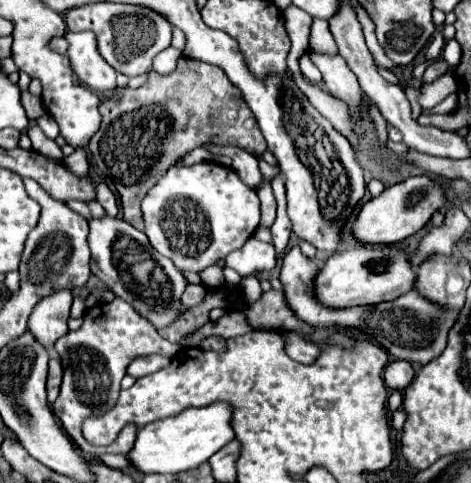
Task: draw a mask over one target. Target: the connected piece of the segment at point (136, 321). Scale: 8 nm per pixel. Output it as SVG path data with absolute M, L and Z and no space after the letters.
M114 297L114 301L110 303L98 303L86 309L82 327L78 331L68 331L64 337L60 337L54 343L54 349L58 351L64 367L60 395L52 403L52 411L60 419L62 429L72 437L76 447L88 455L96 457L100 457L102 453L126 455L126 449L134 445L136 427L122 429L118 439L108 447L92 447L84 443L84 437L80 435L80 423L88 415L102 415L104 411L114 407L120 393L120 381L126 375L126 367L132 359L154 353L174 355L180 347L160 337L158 331L152 327L152 323L148 323L148 319L136 315L136 311L132 311L132 307L128 307L128 303L124 303L120 297Z

